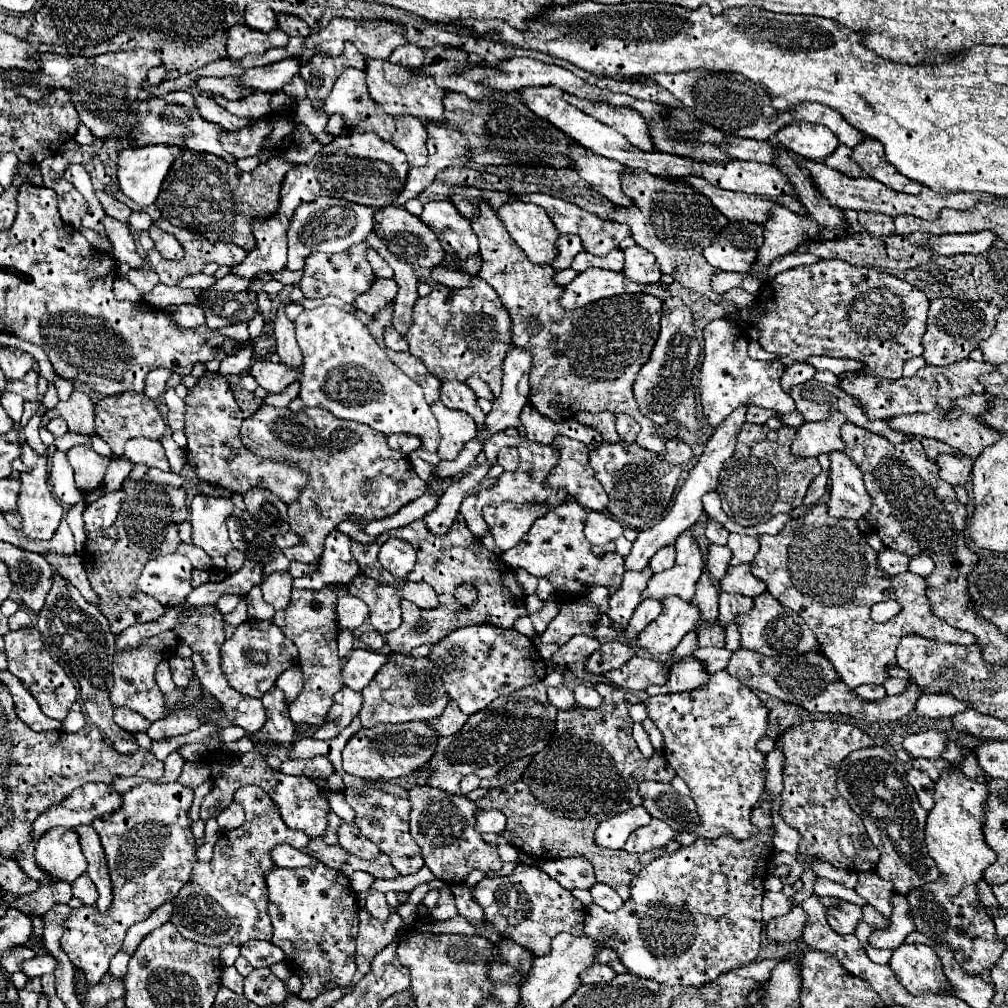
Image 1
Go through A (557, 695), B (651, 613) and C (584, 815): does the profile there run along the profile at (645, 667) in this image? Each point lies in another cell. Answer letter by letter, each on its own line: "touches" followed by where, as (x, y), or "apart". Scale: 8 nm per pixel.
A: apart
B: apart
C: touches (622, 687)

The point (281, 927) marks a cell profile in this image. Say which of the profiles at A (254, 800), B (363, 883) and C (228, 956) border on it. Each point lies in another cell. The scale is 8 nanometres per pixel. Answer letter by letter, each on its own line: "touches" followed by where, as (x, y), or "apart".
A: touches (267, 901)
B: touches (352, 886)
C: apart

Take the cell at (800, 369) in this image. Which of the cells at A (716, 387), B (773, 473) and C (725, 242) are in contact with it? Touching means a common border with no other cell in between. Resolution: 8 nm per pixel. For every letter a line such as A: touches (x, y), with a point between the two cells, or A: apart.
A: touches (781, 385)
B: apart
C: apart

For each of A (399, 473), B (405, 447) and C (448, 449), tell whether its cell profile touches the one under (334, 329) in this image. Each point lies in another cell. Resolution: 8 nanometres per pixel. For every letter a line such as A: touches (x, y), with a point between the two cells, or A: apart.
A: touches (347, 419)
B: touches (409, 434)
C: touches (437, 426)

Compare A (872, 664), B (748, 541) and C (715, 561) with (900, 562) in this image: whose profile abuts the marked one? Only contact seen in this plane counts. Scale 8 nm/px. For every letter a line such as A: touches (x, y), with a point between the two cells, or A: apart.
A: touches (883, 570)
B: apart
C: apart

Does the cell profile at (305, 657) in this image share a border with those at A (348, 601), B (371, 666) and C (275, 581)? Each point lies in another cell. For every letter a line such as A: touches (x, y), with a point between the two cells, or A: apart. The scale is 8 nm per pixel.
A: touches (335, 608)
B: touches (341, 673)
C: touches (289, 602)

